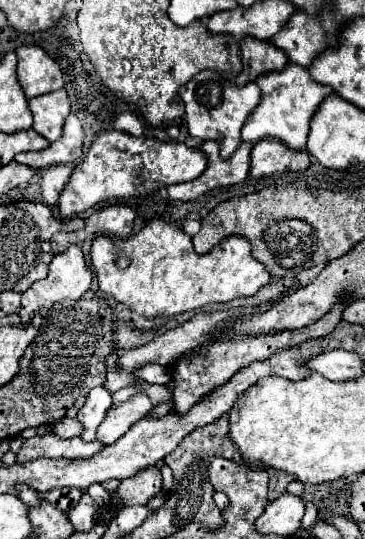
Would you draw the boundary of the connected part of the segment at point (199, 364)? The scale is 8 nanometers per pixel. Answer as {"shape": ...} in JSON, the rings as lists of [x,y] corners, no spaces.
{"shape":[[[339,302],[335,308],[331,308],[321,320],[305,326],[305,328],[299,328],[299,330],[285,330],[285,332],[277,332],[277,334],[269,334],[269,336],[237,336],[237,338],[231,338],[231,340],[225,340],[225,342],[215,342],[213,346],[205,346],[201,350],[201,354],[193,360],[181,360],[175,370],[173,370],[173,380],[177,384],[175,388],[175,414],[185,414],[191,406],[195,406],[199,400],[203,400],[205,396],[209,396],[213,390],[217,390],[219,386],[223,386],[227,380],[231,380],[241,368],[253,364],[255,360],[265,360],[265,358],[271,358],[275,356],[275,352],[279,350],[289,350],[293,346],[299,346],[307,340],[313,340],[313,338],[321,338],[321,336],[327,336],[331,334],[331,330],[341,322],[341,314],[345,310],[347,302]]]}

